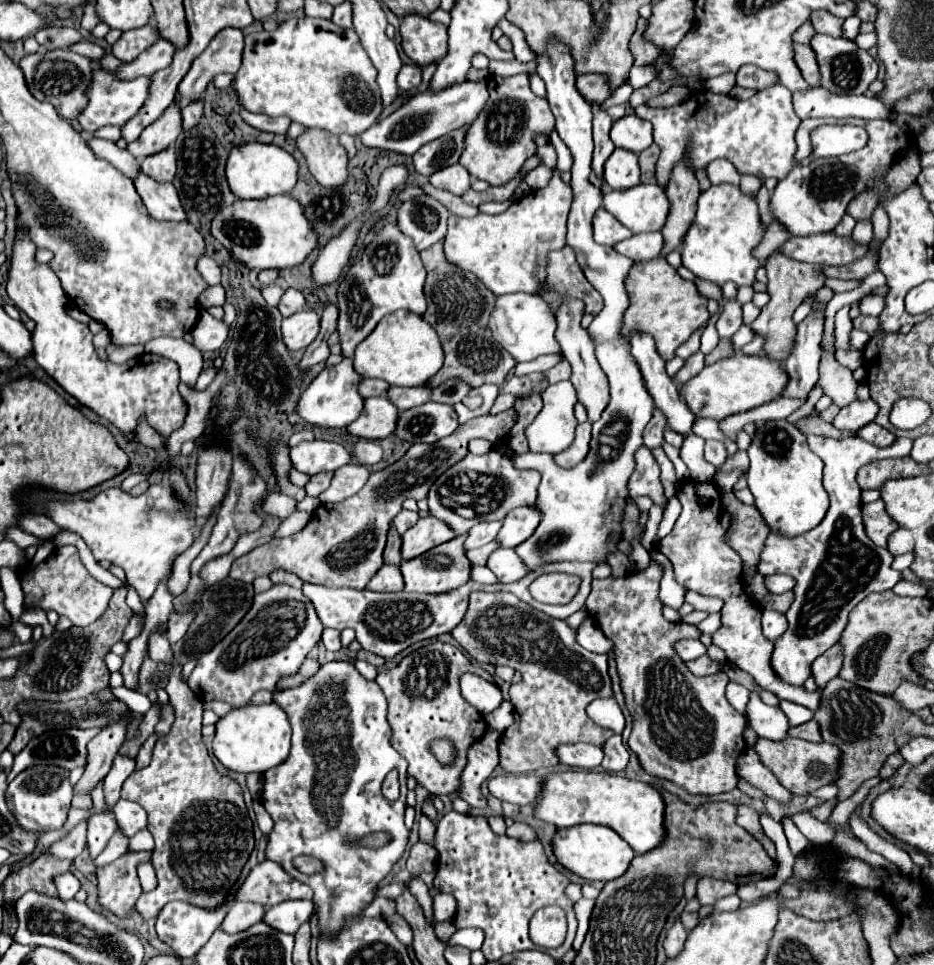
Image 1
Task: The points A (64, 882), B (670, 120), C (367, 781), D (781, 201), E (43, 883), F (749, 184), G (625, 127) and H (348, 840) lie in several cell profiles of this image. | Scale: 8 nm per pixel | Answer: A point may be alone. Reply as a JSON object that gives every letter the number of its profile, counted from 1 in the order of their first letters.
{"A":1,"B":2,"C":3,"D":4,"E":5,"F":6,"G":7,"H":3}

